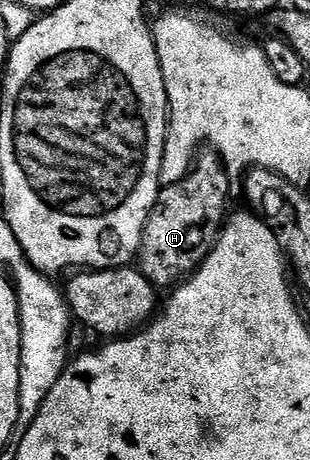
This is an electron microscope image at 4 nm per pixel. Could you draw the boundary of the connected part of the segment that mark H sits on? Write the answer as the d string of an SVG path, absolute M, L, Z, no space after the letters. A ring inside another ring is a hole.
M206 148L195 157L191 170L186 173L184 180L163 185L158 191L158 199L152 208L152 212L146 221L146 227L142 233L142 243L138 249L136 259L137 269L156 288L173 288L183 280L190 277L201 266L204 259L212 252L214 243L218 241L219 234L224 229L227 221L226 197L230 194L232 183L226 174L226 165L217 150Z

